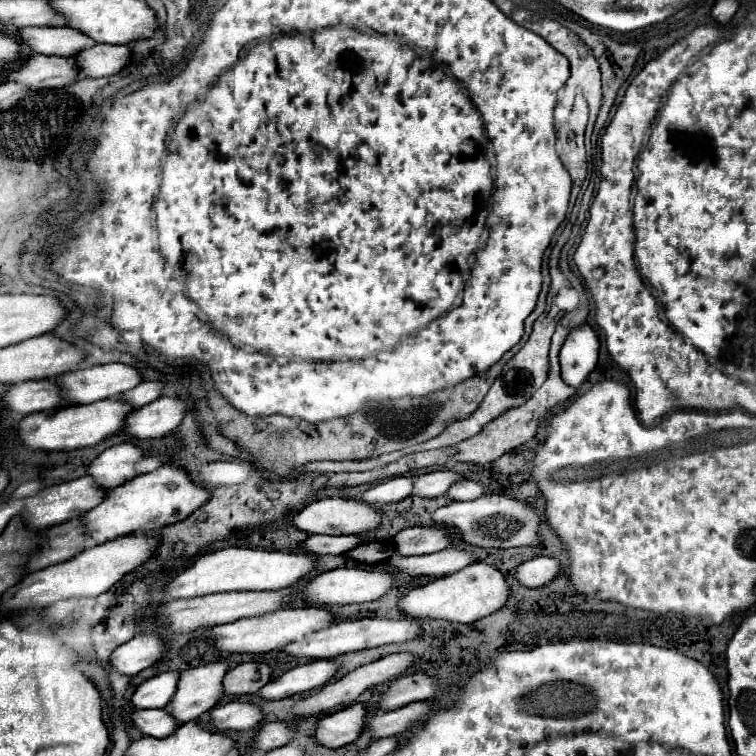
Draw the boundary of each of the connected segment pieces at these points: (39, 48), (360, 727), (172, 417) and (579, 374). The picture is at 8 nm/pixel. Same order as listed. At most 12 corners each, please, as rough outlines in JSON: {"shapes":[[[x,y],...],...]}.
{"shapes":[[[24,27],[34,53],[74,57],[94,41],[72,27]],[[354,703],[320,719],[318,743],[344,747],[364,731],[368,709]],[[160,397],[126,417],[124,433],[158,439],[176,431],[186,401]],[[582,325],[566,337],[560,367],[578,389],[596,367],[598,335]]]}

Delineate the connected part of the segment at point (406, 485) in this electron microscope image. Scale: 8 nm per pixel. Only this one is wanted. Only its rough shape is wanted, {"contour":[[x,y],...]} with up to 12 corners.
{"contour":[[394,477],[368,489],[374,505],[398,503],[412,495],[412,477]]}

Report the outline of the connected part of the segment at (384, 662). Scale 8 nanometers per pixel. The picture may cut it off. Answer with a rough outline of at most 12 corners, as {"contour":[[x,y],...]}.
{"contour":[[386,655],[294,705],[296,719],[354,703],[404,675],[416,655]]}

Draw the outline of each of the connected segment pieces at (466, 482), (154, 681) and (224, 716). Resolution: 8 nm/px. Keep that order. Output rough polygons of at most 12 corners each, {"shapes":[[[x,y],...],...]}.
{"shapes":[[[462,479],[446,493],[454,501],[474,501],[488,487]],[[180,671],[144,681],[132,695],[138,709],[166,707]],[[254,703],[212,709],[216,731],[246,731],[264,721]]]}

